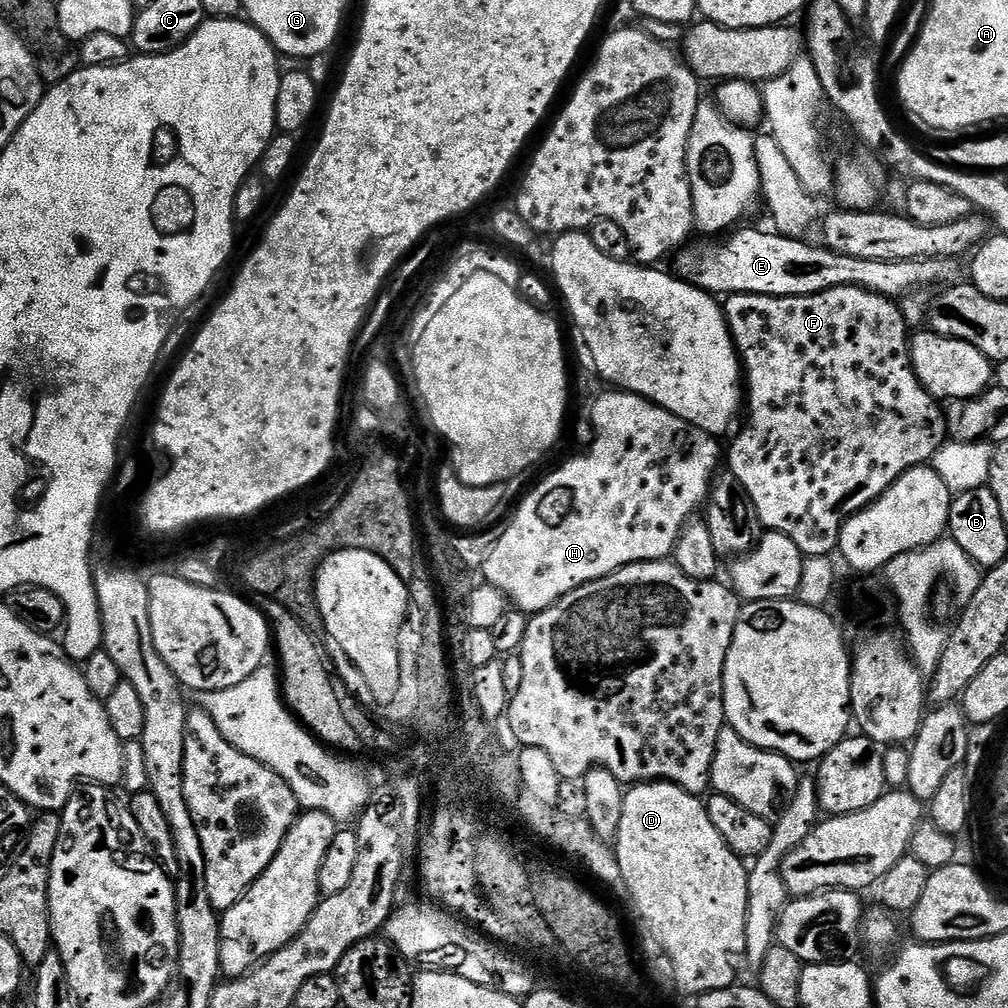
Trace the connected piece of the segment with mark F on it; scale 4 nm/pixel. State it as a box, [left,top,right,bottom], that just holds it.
[723,286,948,557]

